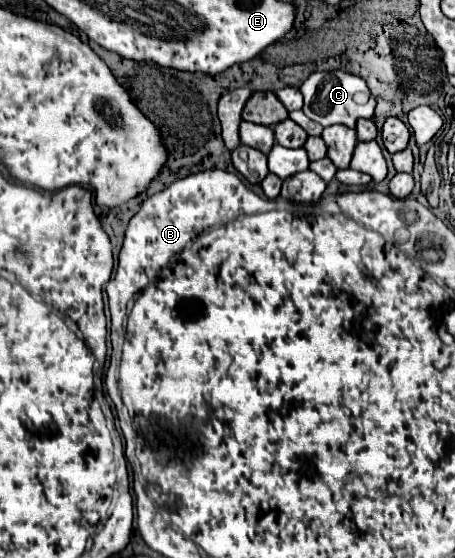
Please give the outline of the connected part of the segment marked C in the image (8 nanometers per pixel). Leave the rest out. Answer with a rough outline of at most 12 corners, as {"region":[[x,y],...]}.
{"region":[[314,72],[300,86],[302,112],[356,128],[376,100],[360,76]]}

